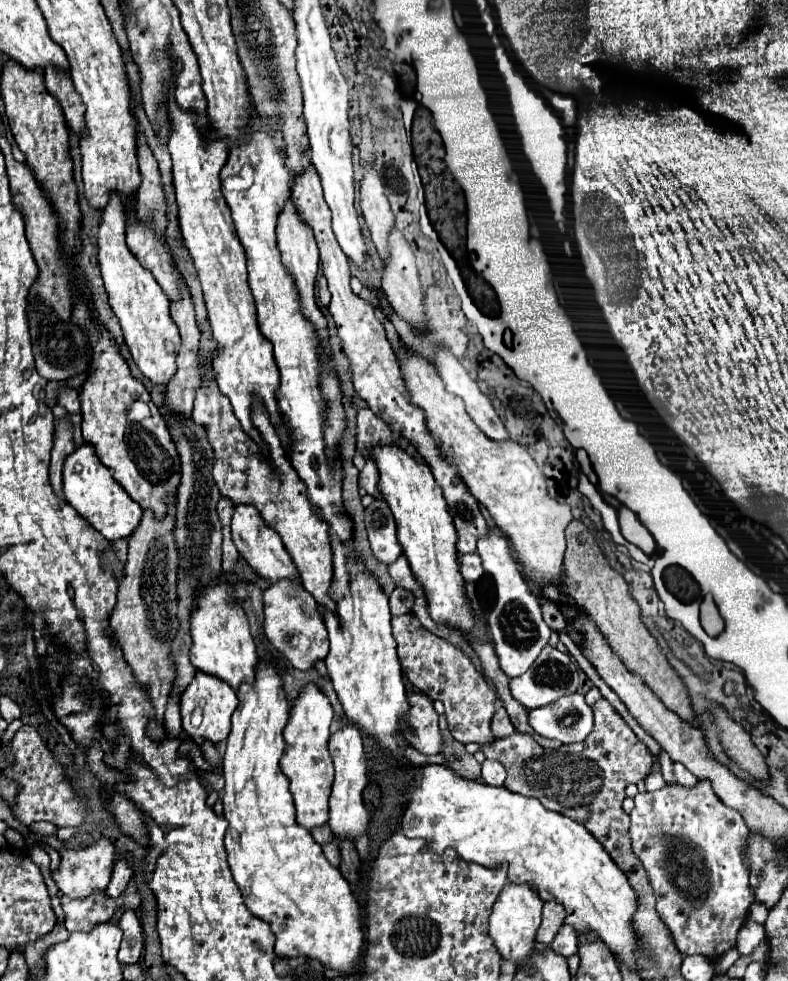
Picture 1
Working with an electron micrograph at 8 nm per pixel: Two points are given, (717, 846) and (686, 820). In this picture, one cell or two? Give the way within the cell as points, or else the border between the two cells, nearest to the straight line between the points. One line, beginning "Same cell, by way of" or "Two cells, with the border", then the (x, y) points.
Same cell, by way of (705, 843)

